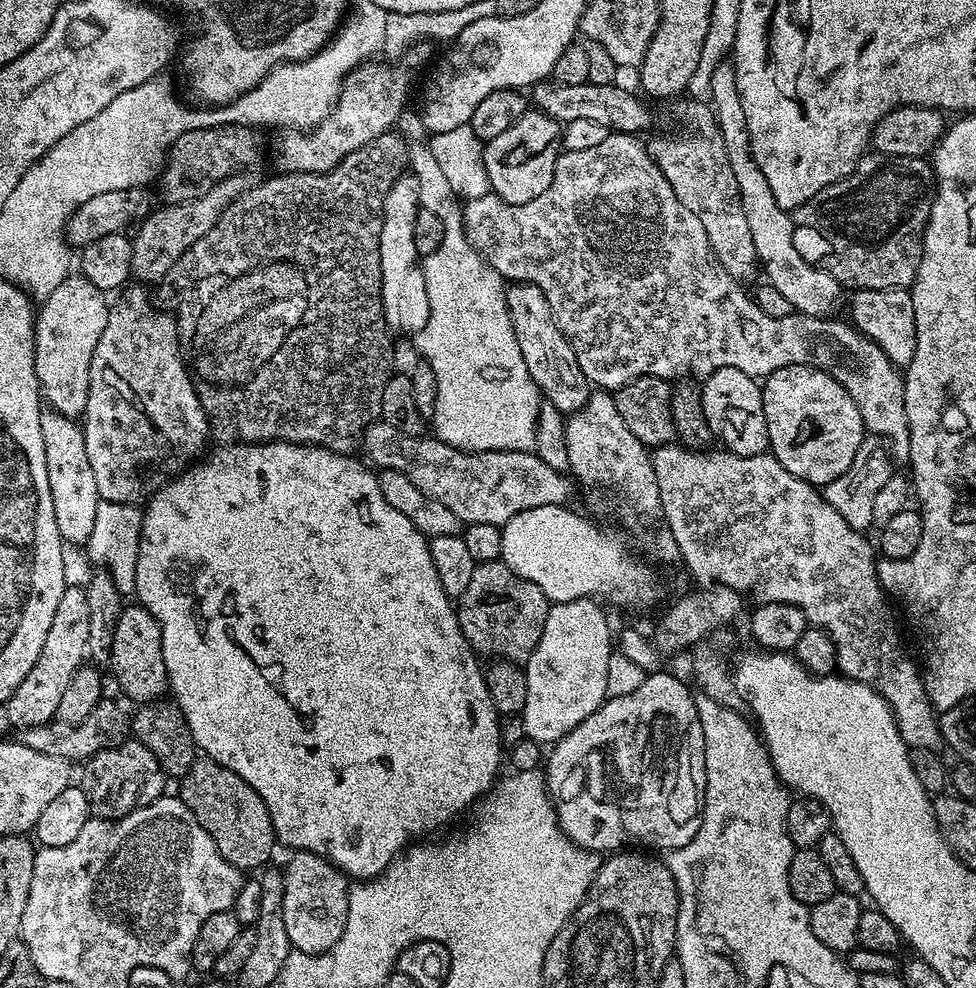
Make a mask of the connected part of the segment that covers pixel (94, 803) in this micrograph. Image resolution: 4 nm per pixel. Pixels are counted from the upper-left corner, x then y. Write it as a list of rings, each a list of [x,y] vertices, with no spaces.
[[[134,738],[94,754],[83,768],[82,787],[86,802],[90,802],[92,816],[102,820],[120,820],[134,810],[146,807],[166,792],[166,777],[158,758],[154,758],[154,754]]]

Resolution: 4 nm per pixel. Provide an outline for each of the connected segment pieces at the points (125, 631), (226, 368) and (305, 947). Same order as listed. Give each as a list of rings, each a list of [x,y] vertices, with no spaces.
[[[132,602],[124,607],[118,622],[114,626],[114,646],[112,647],[112,659],[110,669],[116,675],[116,684],[129,696],[136,700],[137,705],[149,703],[161,699],[169,691],[168,675],[166,674],[166,662],[162,658],[162,630],[150,614],[150,610],[140,607],[139,603]]]
[[[396,130],[374,138],[366,146],[354,150],[336,168],[328,172],[285,172],[275,174],[269,180],[256,184],[241,192],[239,198],[230,202],[226,210],[170,266],[163,283],[172,284],[176,291],[176,312],[174,319],[180,335],[180,350],[186,361],[186,367],[196,387],[202,410],[208,415],[208,426],[211,439],[221,445],[234,444],[240,441],[246,444],[267,444],[270,440],[281,440],[291,444],[316,444],[319,448],[329,448],[331,452],[345,454],[357,447],[363,437],[365,428],[380,420],[382,410],[382,390],[394,374],[392,368],[392,336],[390,325],[384,317],[384,299],[382,298],[382,266],[380,265],[380,235],[382,234],[382,214],[386,194],[390,186],[405,171],[408,161],[408,147],[403,137]]]
[[[312,852],[292,854],[288,865],[283,865],[284,873],[284,917],[286,917],[286,934],[290,934],[292,947],[297,952],[322,954],[334,946],[336,937],[342,934],[344,919],[348,913],[347,903],[332,904],[328,888],[336,884],[338,869],[330,860],[315,856]]]

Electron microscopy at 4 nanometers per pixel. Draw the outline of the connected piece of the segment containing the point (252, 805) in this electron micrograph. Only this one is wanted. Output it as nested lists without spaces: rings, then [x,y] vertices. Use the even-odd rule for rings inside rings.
[[[200,756],[197,757],[195,763],[192,764],[187,775],[181,777],[180,789],[178,795],[187,806],[191,813],[198,818],[203,829],[214,839],[215,845],[218,846],[219,853],[235,868],[242,872],[247,870],[261,869],[271,860],[270,854],[277,845],[276,831],[273,829],[273,820],[270,818],[269,810],[265,806],[265,802],[252,786],[238,774],[234,774],[232,770],[227,770],[226,766],[216,763],[212,759]]]

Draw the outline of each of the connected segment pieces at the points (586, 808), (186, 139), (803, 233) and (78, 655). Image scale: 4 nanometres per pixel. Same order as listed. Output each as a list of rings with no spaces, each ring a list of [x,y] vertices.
[[[657,670],[648,674],[642,686],[639,686],[638,690],[634,690],[632,694],[605,699],[604,705],[594,710],[594,714],[590,714],[586,722],[574,726],[574,730],[570,730],[570,734],[566,734],[557,744],[551,745],[547,753],[542,771],[548,786],[548,795],[555,801],[556,822],[576,845],[587,852],[612,854],[617,850],[627,849],[629,846],[639,846],[644,850],[656,850],[652,848],[671,850],[686,846],[686,842],[690,842],[694,834],[698,834],[699,815],[704,807],[704,791],[706,790],[706,746],[702,734],[702,722],[698,718],[698,710],[695,709],[693,689],[688,689],[678,677],[671,676],[670,673],[664,671]]]
[[[220,124],[217,128],[190,130],[182,134],[168,149],[164,171],[158,177],[161,201],[164,204],[181,204],[202,198],[218,182],[228,176],[243,173],[243,168],[256,164],[264,152],[264,140],[255,127],[246,124]]]
[[[875,150],[861,156],[849,176],[834,182],[830,186],[826,186],[818,194],[814,194],[812,200],[807,200],[801,208],[795,209],[794,220],[796,225],[793,227],[792,237],[794,238],[794,246],[798,246],[798,254],[802,254],[802,258],[806,258],[806,262],[815,264],[817,268],[834,274],[834,278],[838,278],[840,287],[844,290],[855,290],[857,288],[865,288],[866,290],[886,290],[887,288],[911,289],[912,283],[916,281],[920,259],[924,253],[924,227],[928,225],[928,215],[932,209],[930,184],[928,188],[927,180],[930,172],[927,167],[924,167],[925,169],[920,168],[920,164],[921,161],[919,159],[911,156],[883,156]]]
[[[65,587],[62,599],[58,601],[58,610],[54,610],[54,622],[50,622],[50,631],[42,645],[42,654],[38,654],[38,662],[34,662],[30,674],[22,678],[18,690],[14,690],[14,694],[10,694],[8,699],[8,713],[13,729],[46,724],[55,717],[58,702],[62,702],[62,694],[66,691],[66,686],[70,686],[70,678],[85,663],[90,634],[89,622],[90,609],[86,606],[83,587]]]

